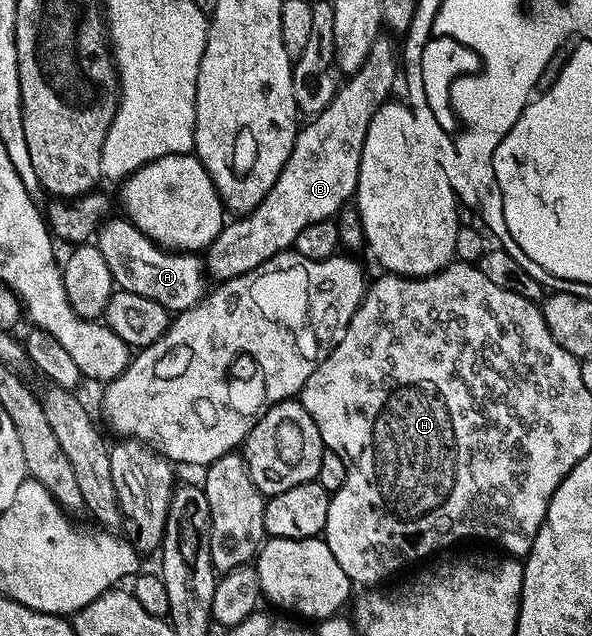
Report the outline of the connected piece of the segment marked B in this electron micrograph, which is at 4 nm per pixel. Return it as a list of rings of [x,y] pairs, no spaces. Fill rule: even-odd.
[[[381,34],[370,46],[370,54],[366,54],[366,62],[357,72],[351,73],[348,80],[339,85],[336,97],[316,116],[307,121],[308,125],[301,127],[296,133],[296,141],[292,147],[290,158],[278,174],[278,182],[266,194],[260,205],[252,212],[245,212],[233,222],[225,223],[224,228],[214,238],[214,242],[206,249],[206,272],[213,281],[223,282],[230,278],[238,278],[274,258],[280,252],[289,251],[295,245],[298,234],[306,230],[314,222],[331,220],[355,197],[358,182],[358,166],[362,162],[362,146],[366,142],[366,130],[370,130],[370,118],[389,99],[392,87],[396,84],[396,75],[402,72],[402,48],[399,43],[391,40],[388,34]]]

